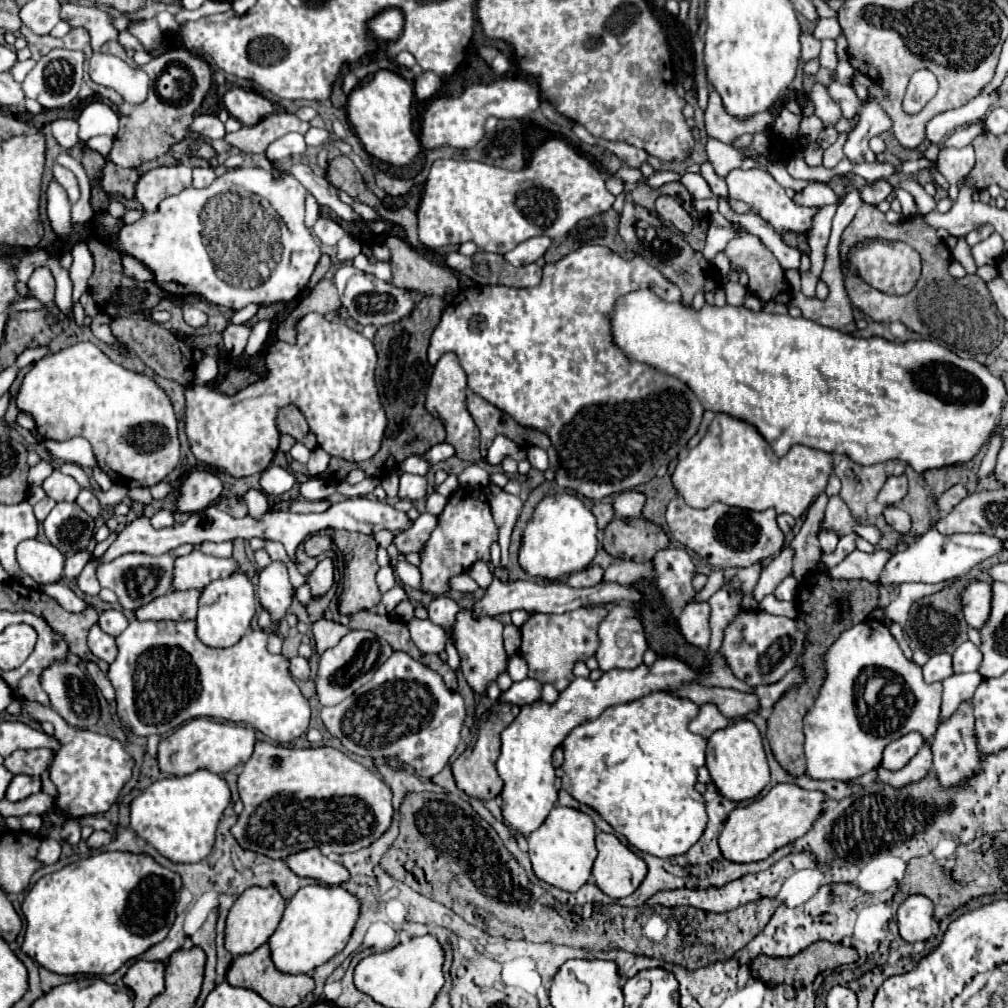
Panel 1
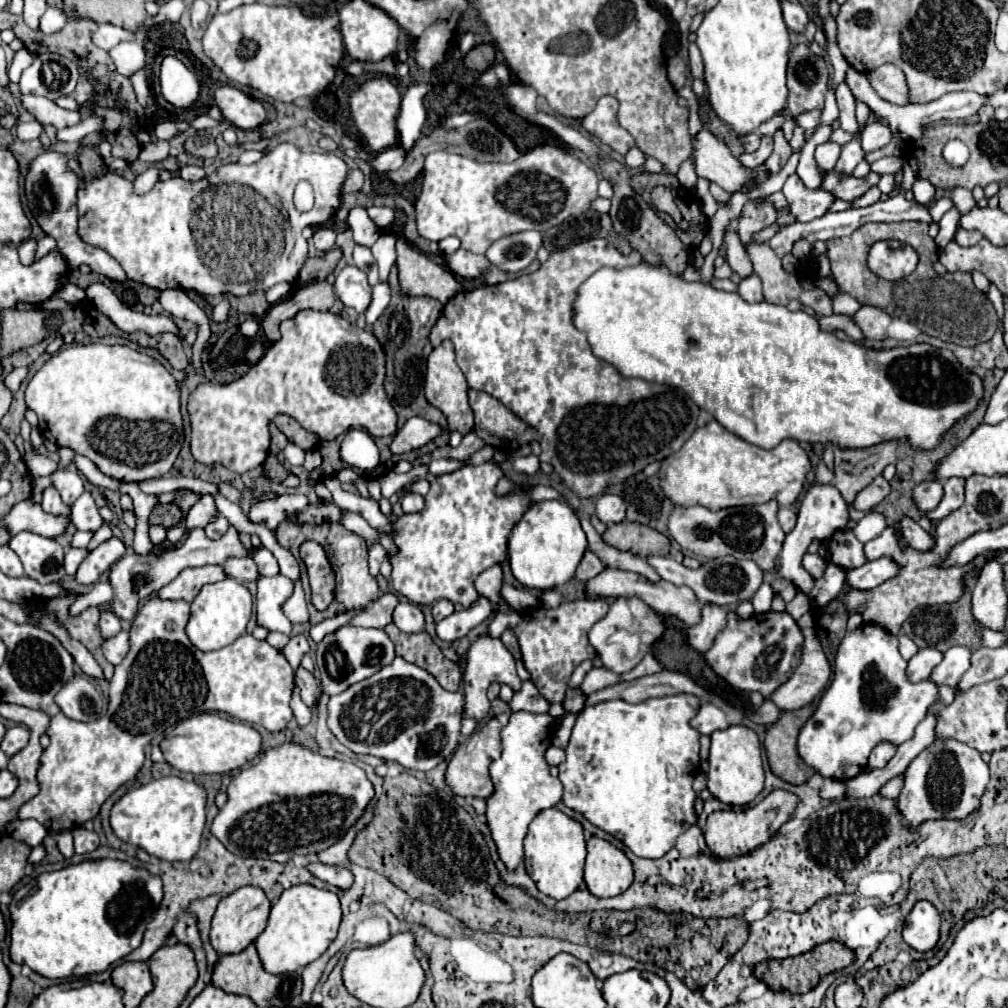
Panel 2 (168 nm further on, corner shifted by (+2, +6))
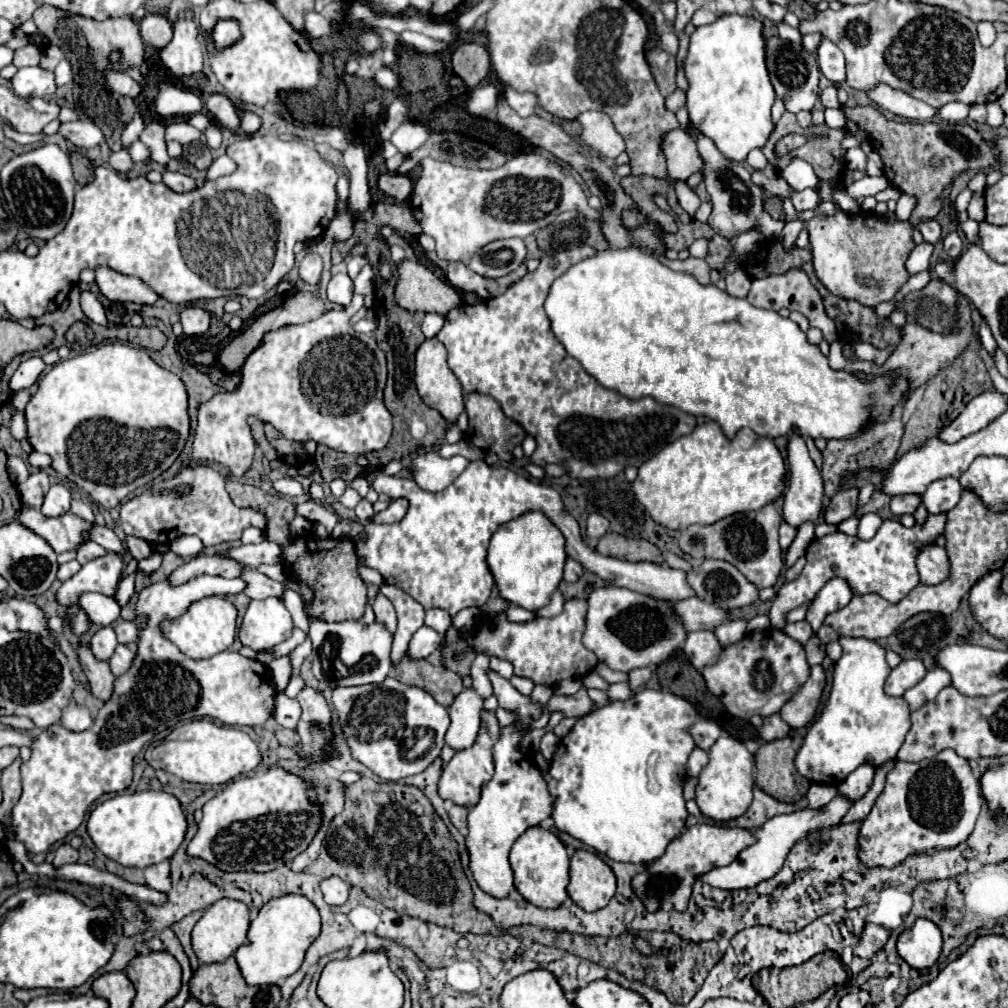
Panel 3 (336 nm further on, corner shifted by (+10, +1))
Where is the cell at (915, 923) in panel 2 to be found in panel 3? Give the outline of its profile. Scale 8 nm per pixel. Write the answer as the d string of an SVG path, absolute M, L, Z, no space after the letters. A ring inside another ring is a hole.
M916 919L916 923L898 937L898 955L912 969L932 967L942 953L940 929L928 919Z

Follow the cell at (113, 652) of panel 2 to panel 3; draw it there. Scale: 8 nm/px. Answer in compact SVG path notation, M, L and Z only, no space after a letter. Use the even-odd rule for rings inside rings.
M118 645L116 647L116 653L112 655L112 659L110 659L110 669L112 669L112 673L116 675L116 677L120 677L120 675L124 675L130 667L132 667L132 657L134 657L134 653L126 647L126 645Z

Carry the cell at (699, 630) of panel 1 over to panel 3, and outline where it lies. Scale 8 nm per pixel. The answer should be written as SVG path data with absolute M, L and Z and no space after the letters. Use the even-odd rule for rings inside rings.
M696 631L696 633L688 633L684 655L700 671L704 665L712 665L712 661L720 657L720 649L722 647L712 631Z

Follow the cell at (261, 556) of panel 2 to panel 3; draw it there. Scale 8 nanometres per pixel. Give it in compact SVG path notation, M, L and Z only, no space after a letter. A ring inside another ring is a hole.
M258 565L256 567L260 573L264 573L266 577L274 579L274 581L284 581L286 579L286 573L284 573L284 565Z

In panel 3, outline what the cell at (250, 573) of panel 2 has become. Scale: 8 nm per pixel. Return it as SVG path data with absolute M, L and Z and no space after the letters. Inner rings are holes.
M246 569L242 579L248 583L244 593L250 599L268 599L268 597L280 597L282 599L282 595L284 595L284 585L282 583L268 579L266 575L262 575L256 569Z

